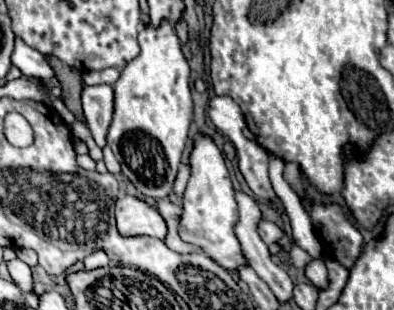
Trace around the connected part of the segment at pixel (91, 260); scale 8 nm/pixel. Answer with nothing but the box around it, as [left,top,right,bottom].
[83,251,109,269]

